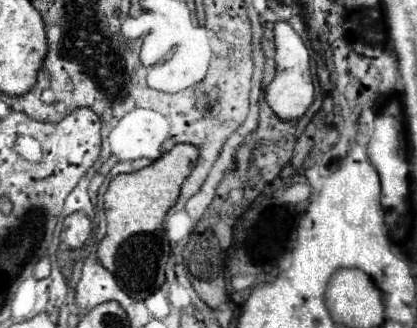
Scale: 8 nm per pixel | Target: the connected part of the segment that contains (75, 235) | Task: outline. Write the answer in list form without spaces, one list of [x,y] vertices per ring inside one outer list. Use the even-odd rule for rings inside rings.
[[[73,213],[65,219],[63,223],[63,231],[61,231],[61,241],[69,247],[69,249],[79,249],[85,239],[89,237],[91,231],[91,223],[83,213]]]

